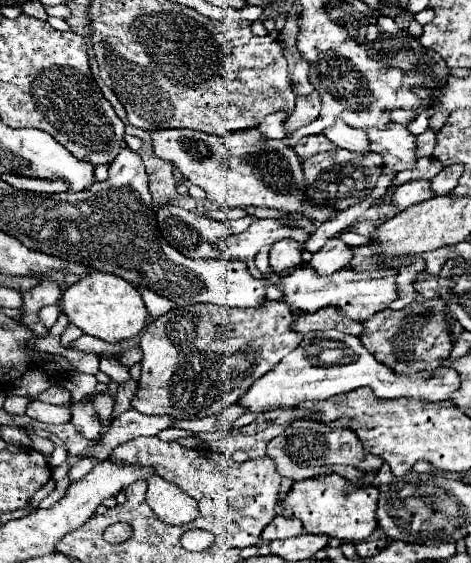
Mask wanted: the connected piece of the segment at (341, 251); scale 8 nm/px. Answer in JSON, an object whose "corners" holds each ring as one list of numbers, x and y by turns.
{"corners":[[333,236,325,242,325,246,321,250,317,250,313,254,313,258,309,260,309,266,317,272,317,274,333,274,335,270,347,266,353,258,353,248,347,246,341,238]]}

